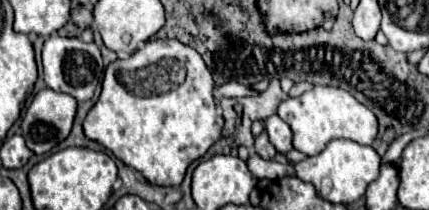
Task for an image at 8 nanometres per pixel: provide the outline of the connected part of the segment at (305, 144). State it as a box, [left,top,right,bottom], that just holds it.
[277,85,377,155]

